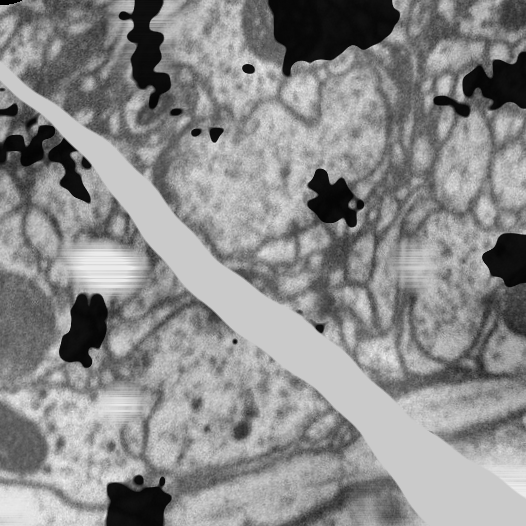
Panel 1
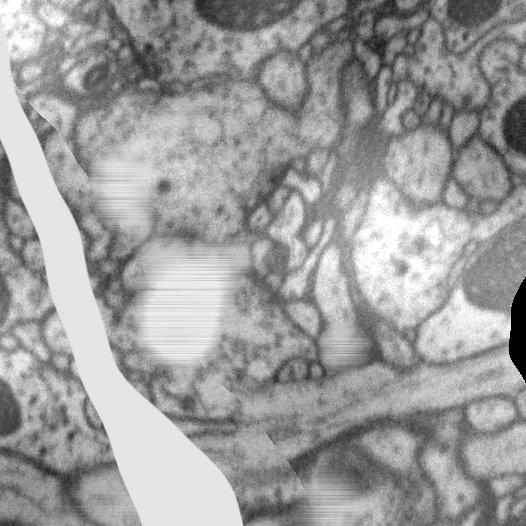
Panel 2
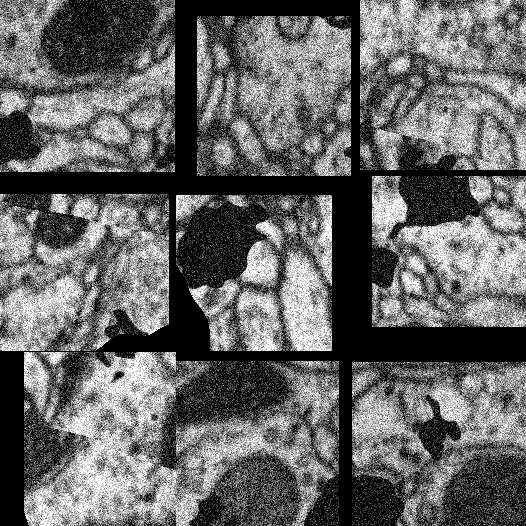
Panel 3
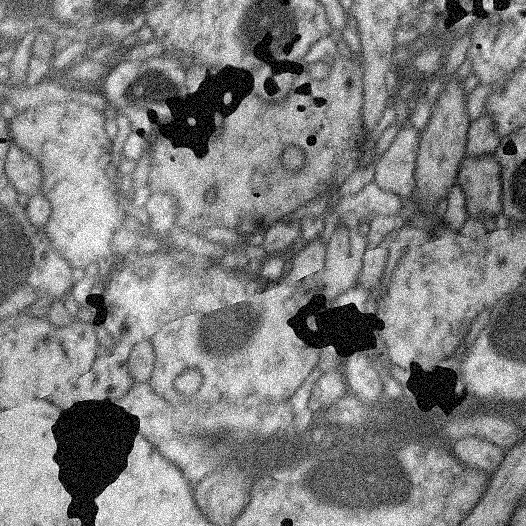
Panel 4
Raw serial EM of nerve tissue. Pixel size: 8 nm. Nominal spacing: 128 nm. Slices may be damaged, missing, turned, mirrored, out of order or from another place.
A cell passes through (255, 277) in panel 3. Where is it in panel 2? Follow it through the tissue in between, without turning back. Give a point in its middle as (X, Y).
(481, 171)

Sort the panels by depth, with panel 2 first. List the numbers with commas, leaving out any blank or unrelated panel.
2, 1, 4, 3

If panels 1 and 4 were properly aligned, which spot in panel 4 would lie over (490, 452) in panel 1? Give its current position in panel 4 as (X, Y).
(427, 481)

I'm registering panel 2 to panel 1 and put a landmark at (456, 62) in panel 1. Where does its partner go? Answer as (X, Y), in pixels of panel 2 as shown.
(418, 40)

